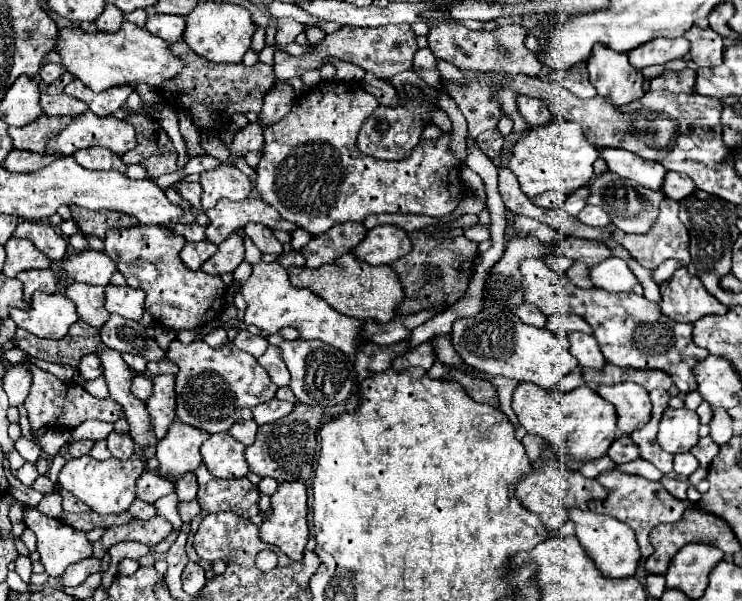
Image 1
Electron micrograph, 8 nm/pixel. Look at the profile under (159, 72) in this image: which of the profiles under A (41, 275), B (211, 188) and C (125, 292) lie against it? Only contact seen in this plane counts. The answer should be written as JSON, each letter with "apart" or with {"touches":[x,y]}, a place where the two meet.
{"A":"apart","B":"apart","C":"apart"}

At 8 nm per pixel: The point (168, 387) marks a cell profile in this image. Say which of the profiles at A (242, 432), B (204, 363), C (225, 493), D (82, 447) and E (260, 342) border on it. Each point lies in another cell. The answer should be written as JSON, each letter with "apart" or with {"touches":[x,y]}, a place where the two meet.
{"A":"apart","B":{"touches":[175,397]},"C":"apart","D":"apart","E":"apart"}

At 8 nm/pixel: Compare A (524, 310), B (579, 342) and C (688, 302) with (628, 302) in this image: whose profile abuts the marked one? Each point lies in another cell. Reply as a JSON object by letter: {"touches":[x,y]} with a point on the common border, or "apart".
{"A":{"touches":[537,307]},"B":{"touches":[598,347]},"C":{"touches":[671,318]}}

